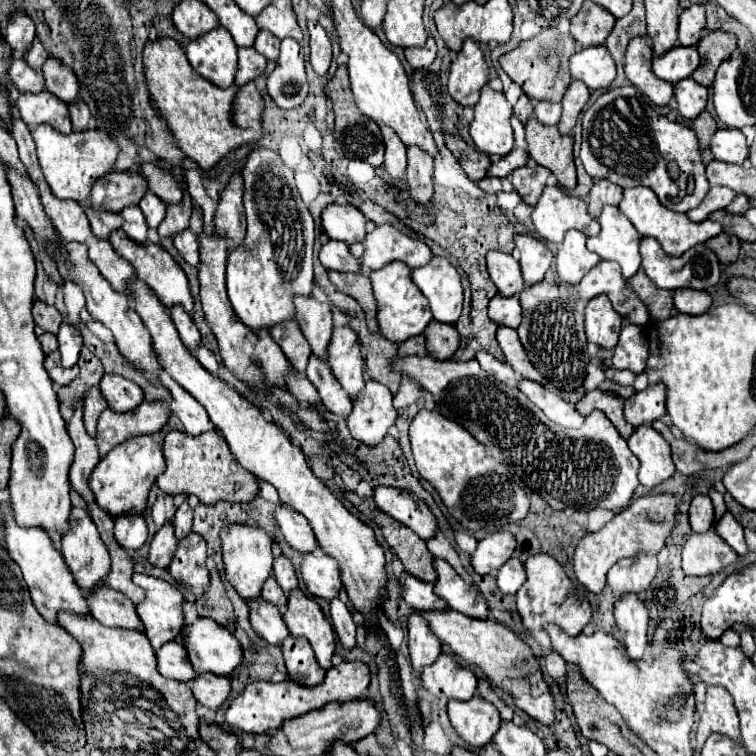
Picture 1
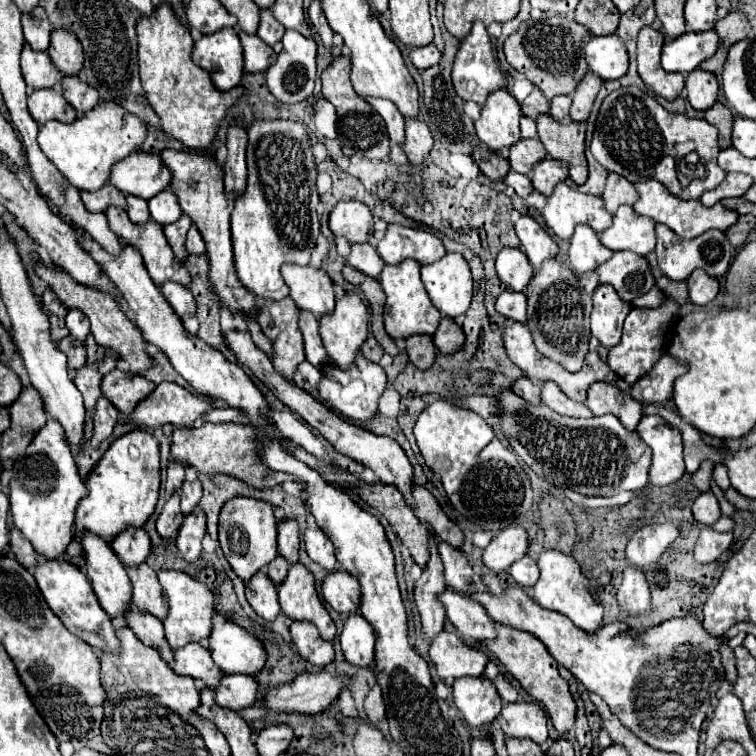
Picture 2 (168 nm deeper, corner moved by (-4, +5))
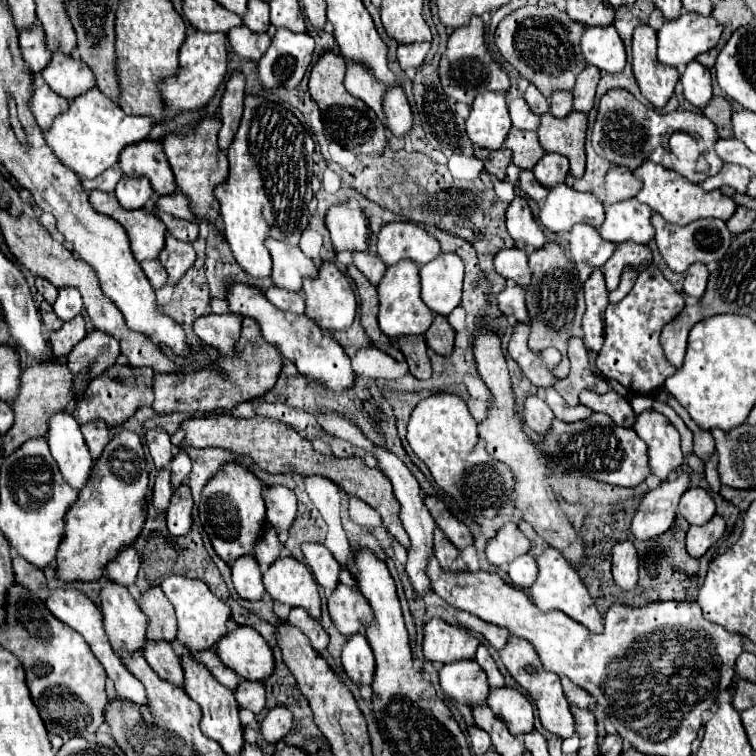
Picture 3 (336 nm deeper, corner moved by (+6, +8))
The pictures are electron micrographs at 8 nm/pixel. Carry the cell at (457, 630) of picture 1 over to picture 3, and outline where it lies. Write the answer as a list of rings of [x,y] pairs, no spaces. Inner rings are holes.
[[[509,637],[509,645],[505,645],[505,649],[499,651],[499,657],[503,661],[503,665],[507,667],[507,671],[511,673],[511,677],[525,689],[529,691],[529,695],[533,697],[535,705],[537,705],[537,711],[539,711],[539,719],[541,719],[541,725],[557,735],[557,737],[571,737],[575,733],[575,717],[569,709],[569,703],[563,695],[563,689],[561,689],[561,683],[559,683],[559,677],[545,671],[539,657],[537,657],[537,651],[533,649],[533,645],[529,645],[529,641],[521,639],[521,637]]]

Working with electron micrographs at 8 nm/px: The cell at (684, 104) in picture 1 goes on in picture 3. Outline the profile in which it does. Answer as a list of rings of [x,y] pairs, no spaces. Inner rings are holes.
[[[691,61],[683,75],[681,75],[681,85],[683,85],[683,95],[685,99],[695,105],[695,107],[705,107],[709,99],[713,97],[711,93],[711,73],[707,67],[703,67],[697,61]]]

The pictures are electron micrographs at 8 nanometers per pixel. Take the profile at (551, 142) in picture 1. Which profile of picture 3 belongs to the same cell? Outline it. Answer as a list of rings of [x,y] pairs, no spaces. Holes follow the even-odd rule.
[[[571,111],[563,119],[557,119],[551,113],[545,113],[545,115],[541,115],[541,125],[537,129],[537,135],[539,135],[539,143],[545,151],[561,153],[569,159],[573,177],[583,177],[585,131],[587,131],[585,113]]]

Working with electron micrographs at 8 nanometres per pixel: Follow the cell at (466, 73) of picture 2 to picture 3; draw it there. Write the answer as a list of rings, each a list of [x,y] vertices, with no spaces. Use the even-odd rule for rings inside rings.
[[[473,17],[469,25],[459,27],[451,33],[449,43],[447,43],[447,51],[441,57],[439,77],[441,77],[441,85],[443,85],[445,95],[453,97],[455,101],[467,103],[467,105],[473,103],[477,93],[507,91],[509,89],[507,73],[487,53],[487,47],[485,47],[485,41],[483,41],[483,21],[481,21],[481,17]]]

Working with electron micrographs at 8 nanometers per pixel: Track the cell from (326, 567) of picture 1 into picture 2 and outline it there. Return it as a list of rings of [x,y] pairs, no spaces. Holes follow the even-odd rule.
[[[343,570],[331,572],[323,580],[323,598],[337,614],[347,618],[351,612],[359,612],[359,582],[355,580],[355,576]]]

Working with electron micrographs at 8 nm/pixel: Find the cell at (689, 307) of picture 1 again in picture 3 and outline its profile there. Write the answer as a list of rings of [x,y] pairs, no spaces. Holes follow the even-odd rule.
[[[695,263],[691,265],[687,271],[685,271],[685,285],[683,285],[683,291],[689,295],[689,297],[703,297],[705,293],[705,287],[707,287],[707,277],[709,277],[709,271],[705,265],[701,263]]]

